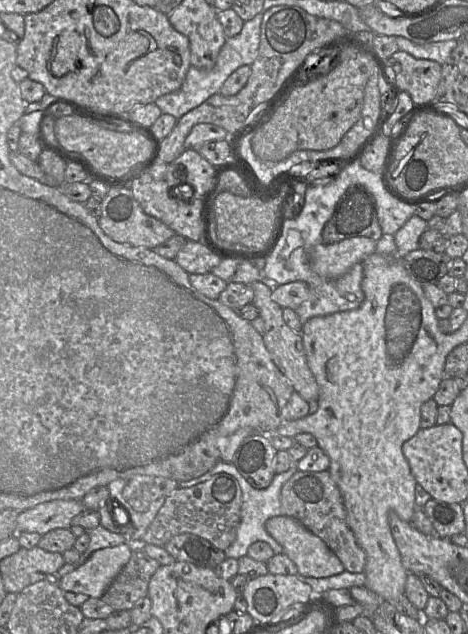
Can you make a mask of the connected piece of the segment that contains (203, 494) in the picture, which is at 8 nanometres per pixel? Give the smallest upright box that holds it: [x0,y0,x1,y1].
[141,473,242,550]

